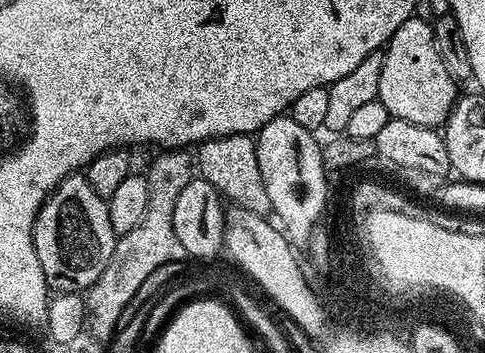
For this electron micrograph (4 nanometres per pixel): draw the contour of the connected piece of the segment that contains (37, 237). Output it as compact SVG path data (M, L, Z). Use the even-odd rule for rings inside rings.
M80 172L64 177L41 205L33 224L33 246L46 286L57 293L75 294L92 287L103 275L117 238L111 227L108 200L95 195Z

